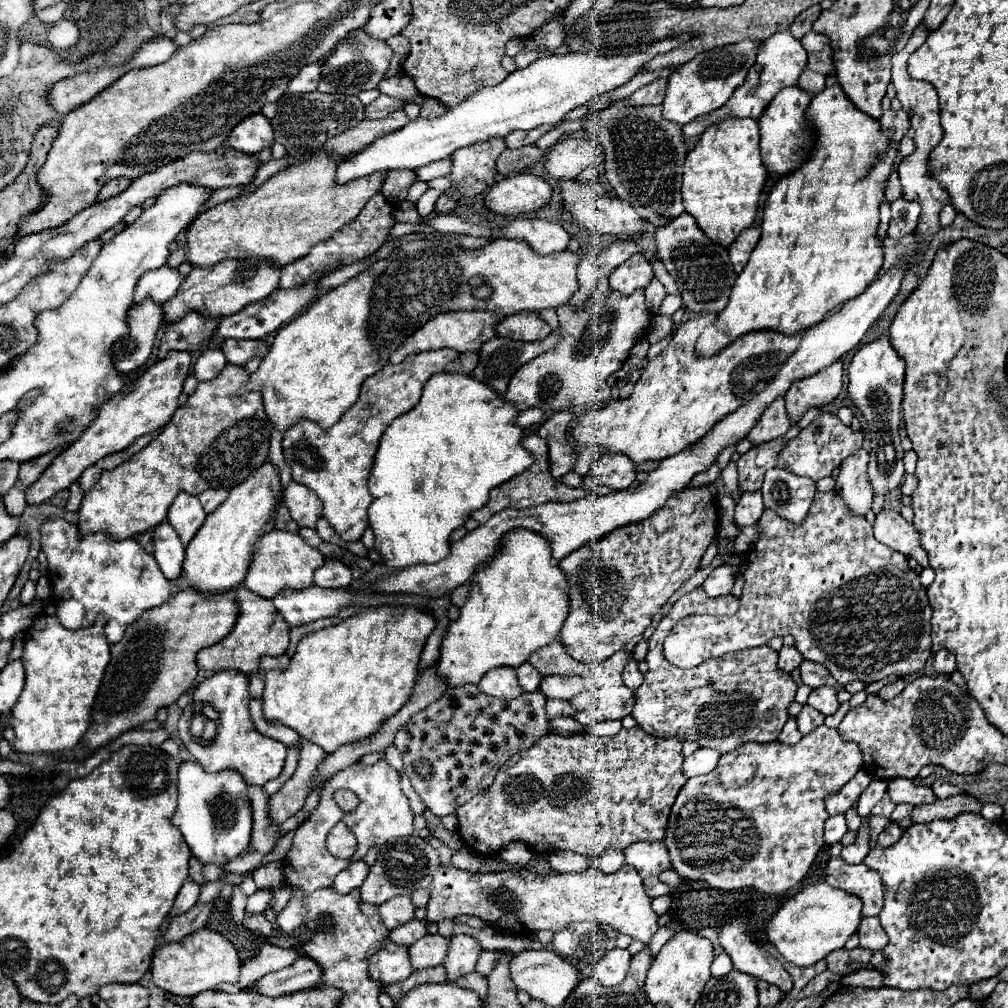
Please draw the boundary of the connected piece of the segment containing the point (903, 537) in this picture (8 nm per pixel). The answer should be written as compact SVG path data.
M882 510L880 514L876 514L872 528L874 538L878 538L882 544L906 554L908 558L914 558L922 568L928 566L928 554L920 544L918 530L914 528L914 524L906 522L900 512Z

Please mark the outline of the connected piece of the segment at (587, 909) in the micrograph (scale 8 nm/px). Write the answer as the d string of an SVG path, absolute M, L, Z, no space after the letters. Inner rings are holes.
M628 864L614 874L604 874L600 868L590 866L586 872L548 876L540 876L530 870L472 874L454 866L440 866L430 884L426 920L440 922L466 914L488 922L494 928L526 934L534 934L538 930L558 932L572 922L600 922L632 936L632 940L648 944L660 928L660 916L652 910L650 902L652 898L644 892L640 874Z

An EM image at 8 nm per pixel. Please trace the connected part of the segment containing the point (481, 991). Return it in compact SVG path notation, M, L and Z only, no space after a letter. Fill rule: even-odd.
M472 972L472 974L466 974L466 976L458 978L456 984L462 986L462 988L470 988L470 990L474 990L474 992L480 996L480 1000L484 1000L486 994L488 994L488 982L486 982L486 978L480 976L478 972Z

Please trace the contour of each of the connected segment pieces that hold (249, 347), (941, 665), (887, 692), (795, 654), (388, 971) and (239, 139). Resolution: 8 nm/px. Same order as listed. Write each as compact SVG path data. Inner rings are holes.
M226 340L222 344L226 360L234 366L244 366L250 358L264 358L268 354L266 340Z
M940 650L934 654L934 670L940 674L952 674L956 670L956 656L948 650Z
M896 680L896 682L892 682L892 684L886 684L882 690L880 690L880 698L882 700L890 700L890 698L894 698L894 696L898 696L902 690L904 690L904 680Z
M784 646L780 650L780 658L778 658L778 668L784 670L784 672L792 672L794 668L798 668L802 664L802 654L796 650L796 648L788 648Z
M390 940L386 942L384 948L376 952L376 964L380 966L380 982L384 986L400 982L412 974L408 948L402 948Z
M254 114L248 120L242 120L228 136L228 146L246 154L258 154L262 148L272 146L272 142L272 128L264 114Z

